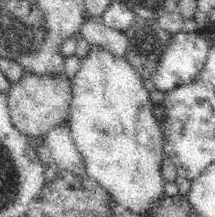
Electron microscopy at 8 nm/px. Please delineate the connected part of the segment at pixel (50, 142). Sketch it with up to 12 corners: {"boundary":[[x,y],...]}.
{"boundary":[[68,122],[41,141],[60,169],[86,177],[83,158],[70,137]]}

